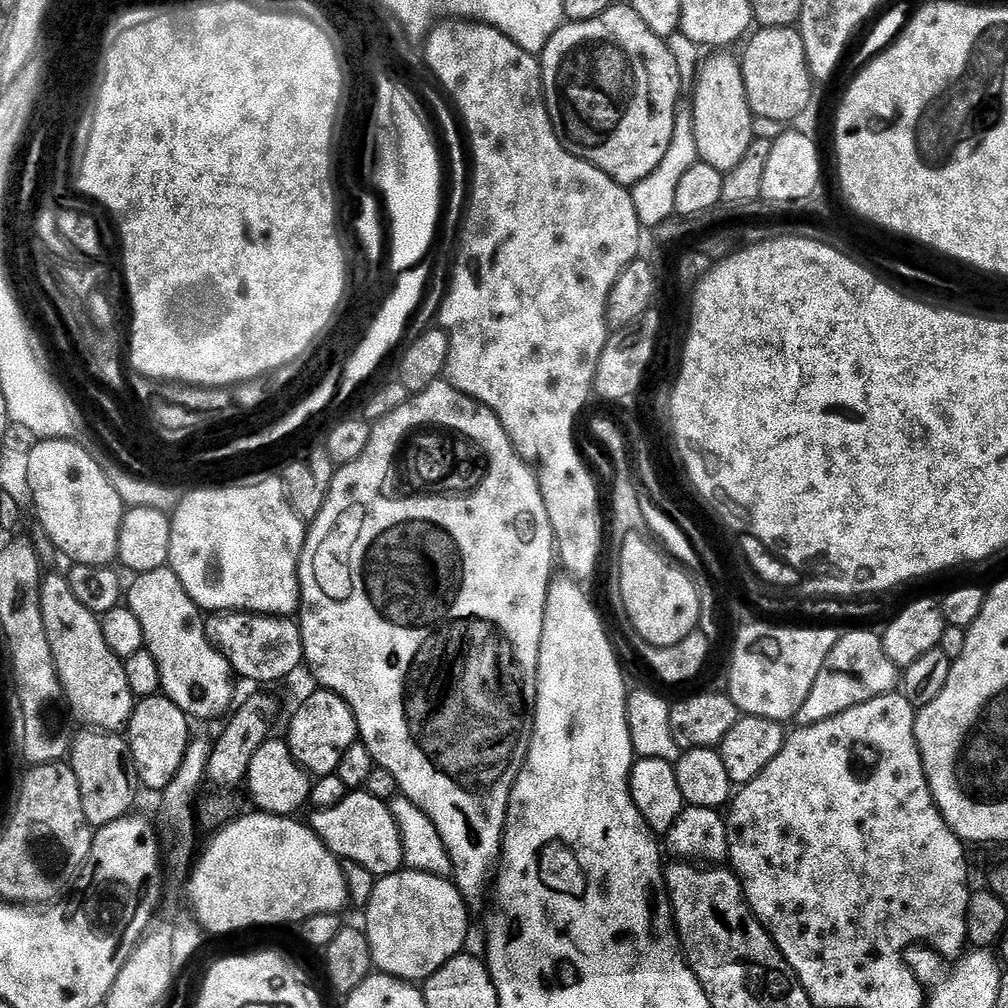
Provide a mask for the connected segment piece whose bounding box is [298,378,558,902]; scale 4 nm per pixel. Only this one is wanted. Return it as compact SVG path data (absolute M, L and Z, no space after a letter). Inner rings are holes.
M444 378L435 380L432 383L432 410L422 410L422 414L404 414L404 412L393 410L392 413L386 414L386 418L382 418L372 424L370 442L366 442L366 450L362 450L362 454L358 454L358 458L354 458L354 462L341 464L333 471L330 490L326 498L326 506L322 506L318 518L311 521L304 541L304 553L300 555L300 611L298 613L298 623L300 625L300 633L302 634L302 646L304 647L304 664L306 668L312 671L312 676L320 683L317 685L321 689L337 692L351 706L352 713L356 719L356 731L358 733L359 743L364 744L366 750L370 750L372 761L376 763L376 767L385 768L387 772L394 774L394 782L396 783L397 789L410 802L414 802L414 806L418 806L425 812L430 818L430 822L434 822L434 826L438 830L438 834L442 838L442 842L452 859L451 879L454 881L456 889L469 902L482 899L484 891L487 888L489 891L490 881L493 879L494 869L497 867L498 857L504 843L504 827L506 826L506 818L508 817L510 794L512 793L513 786L516 785L518 774L526 767L528 747L532 741L532 722L536 715L536 687L538 686L538 662L540 661L540 643L542 642L542 622L544 621L544 611L546 610L548 586L552 584L554 579L552 560L554 564L557 556L556 535L552 532L552 527L550 526L550 514L546 514L546 502L542 502L542 490L540 489L540 483L536 480L535 471L516 453L514 446L510 442L510 438L506 434L506 430L502 426L502 422L494 414L494 410L490 410L482 402L478 402L474 398L462 394L453 384L449 384L447 379ZM430 418L432 418L432 422L455 422L456 428L464 428L470 435L482 437L484 448L488 448L488 452L492 452L492 464L494 466L492 467L492 477L490 477L488 484L484 488L480 488L480 492L476 492L476 496L472 496L472 500L384 500L384 496L380 496L381 484L384 484L385 475L388 473L388 465L396 452L396 444L400 444L400 436L404 436L404 432L408 432L406 430L408 426L422 422L430 422Z

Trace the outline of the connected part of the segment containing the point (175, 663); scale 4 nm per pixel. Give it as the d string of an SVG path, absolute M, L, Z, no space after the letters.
M170 567L142 572L133 575L131 579L132 584L130 580L126 588L126 606L142 626L144 647L150 650L150 654L154 654L154 662L158 662L158 674L162 674L160 686L163 695L169 696L189 718L196 719L197 716L200 720L212 720L215 716L223 717L233 707L234 673L228 660L208 640L204 629L205 613L193 602L190 594L186 594L186 586L178 582L178 574L174 574Z

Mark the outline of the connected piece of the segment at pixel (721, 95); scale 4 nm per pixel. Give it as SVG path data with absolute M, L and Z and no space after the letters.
M728 54L709 55L712 57L701 66L700 85L697 86L690 105L700 160L722 173L734 170L734 166L742 162L742 154L746 154L754 139L754 117L752 108L748 105L740 60L724 55Z

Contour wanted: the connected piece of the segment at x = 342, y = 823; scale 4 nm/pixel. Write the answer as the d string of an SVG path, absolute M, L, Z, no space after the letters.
M367 790L349 791L347 798L338 802L338 806L321 808L311 814L312 831L341 861L358 862L358 866L366 866L366 870L378 878L405 867L404 846L392 809Z

